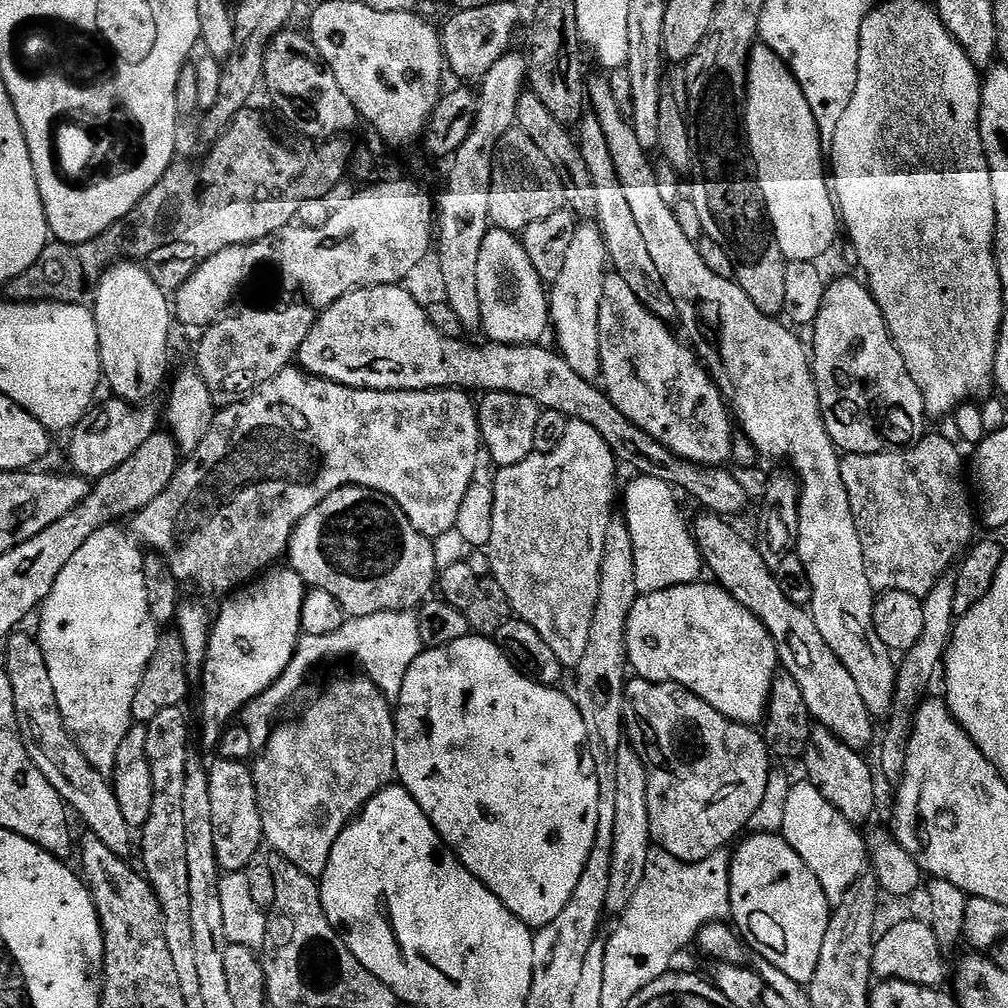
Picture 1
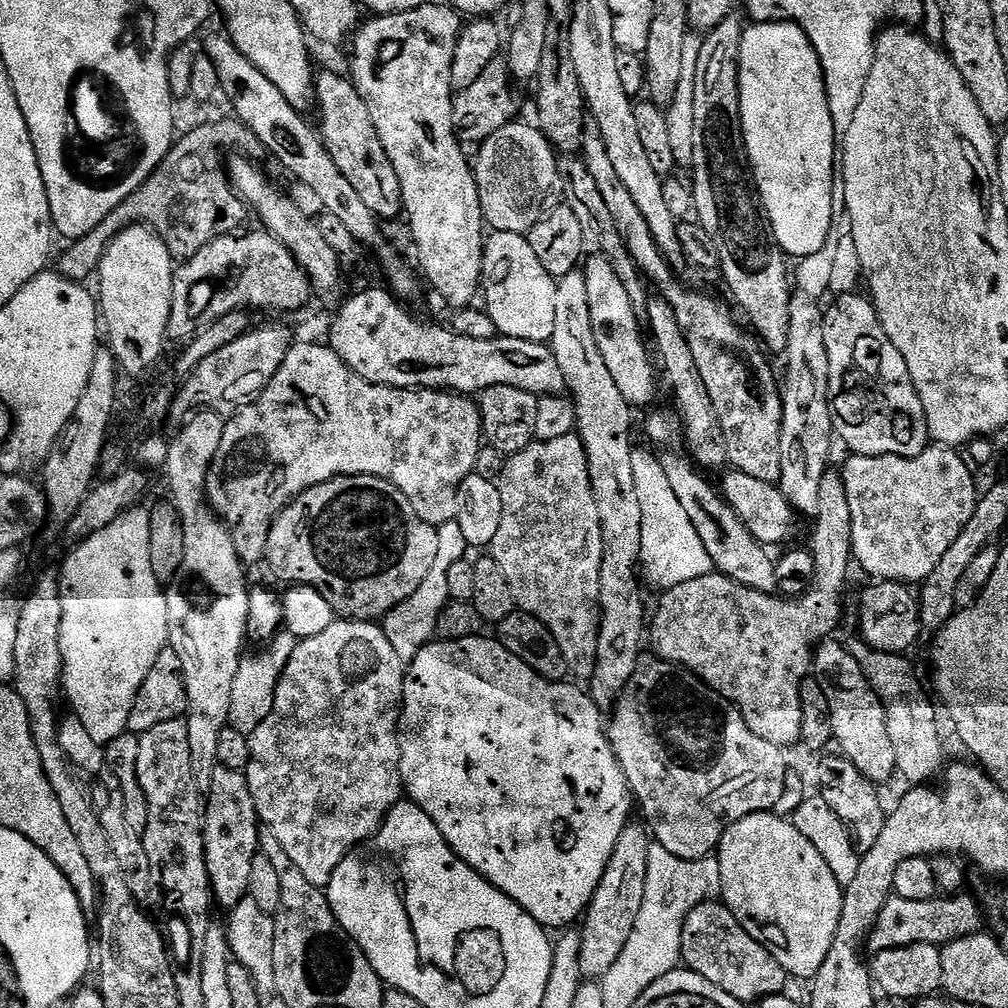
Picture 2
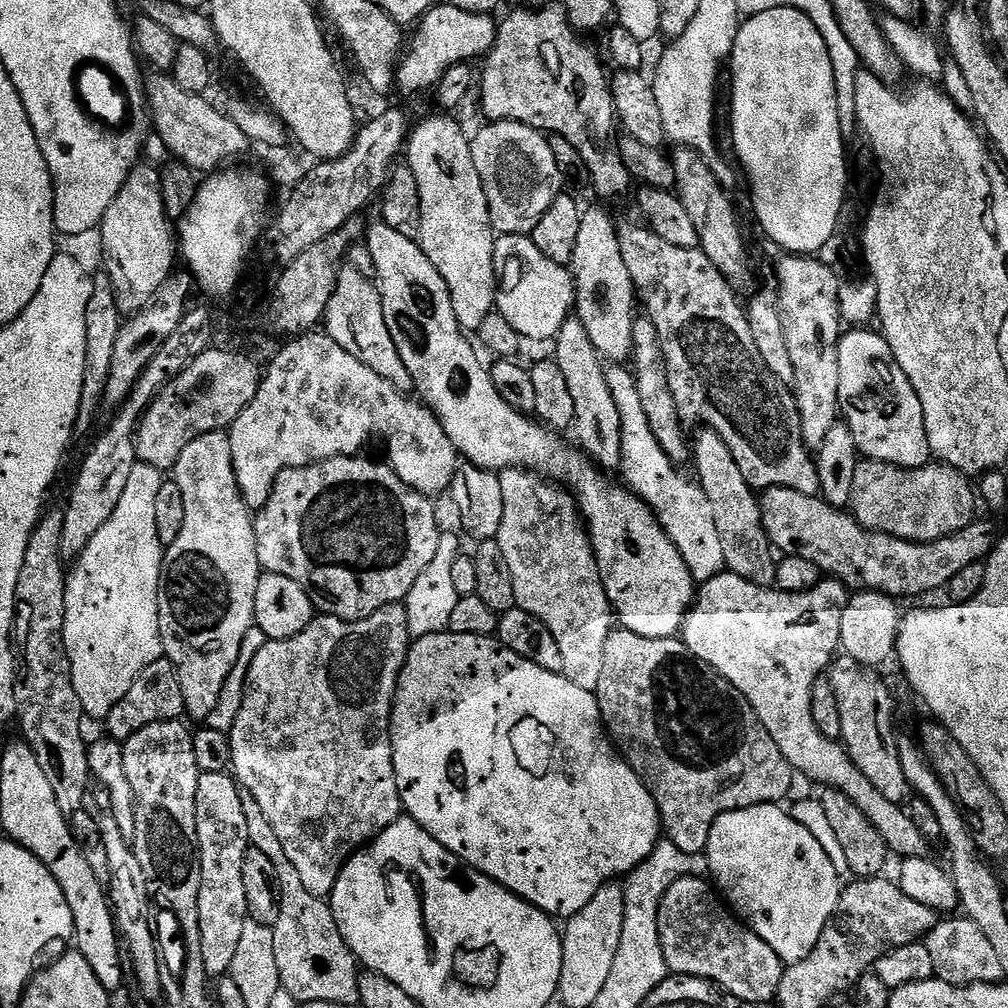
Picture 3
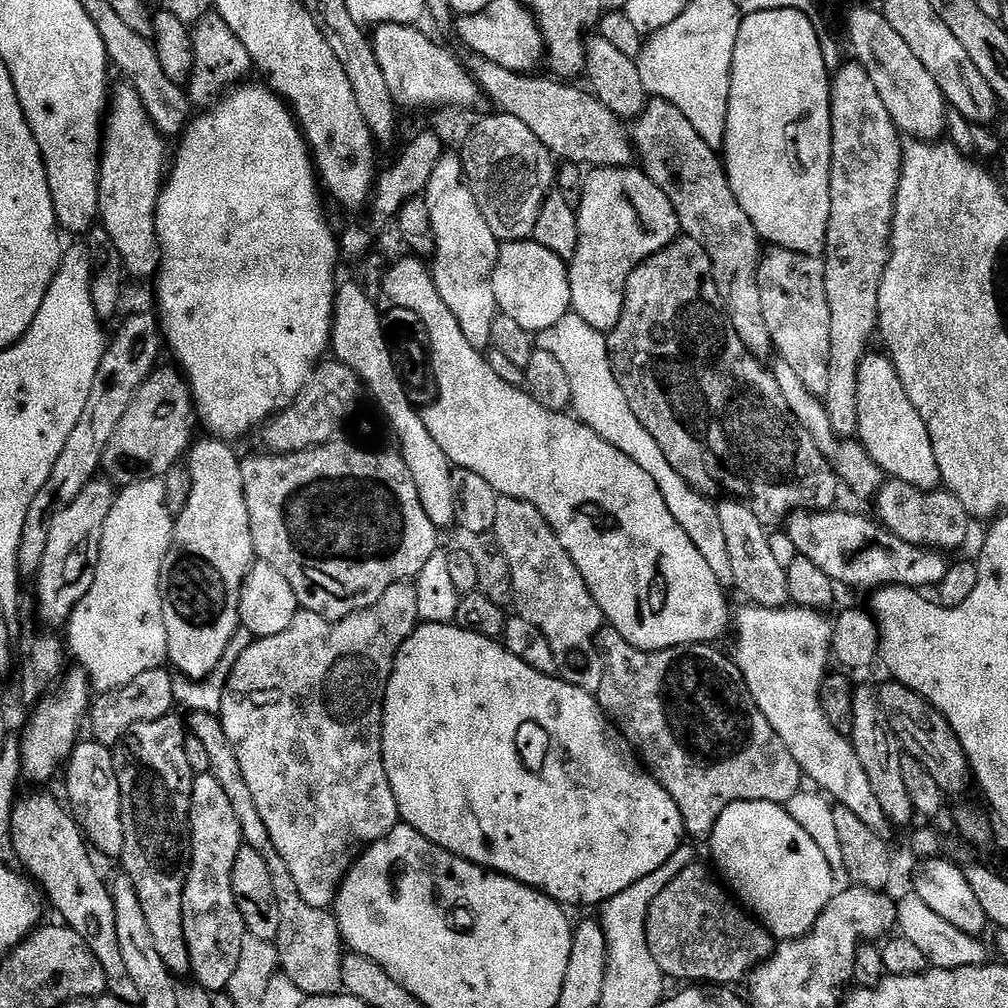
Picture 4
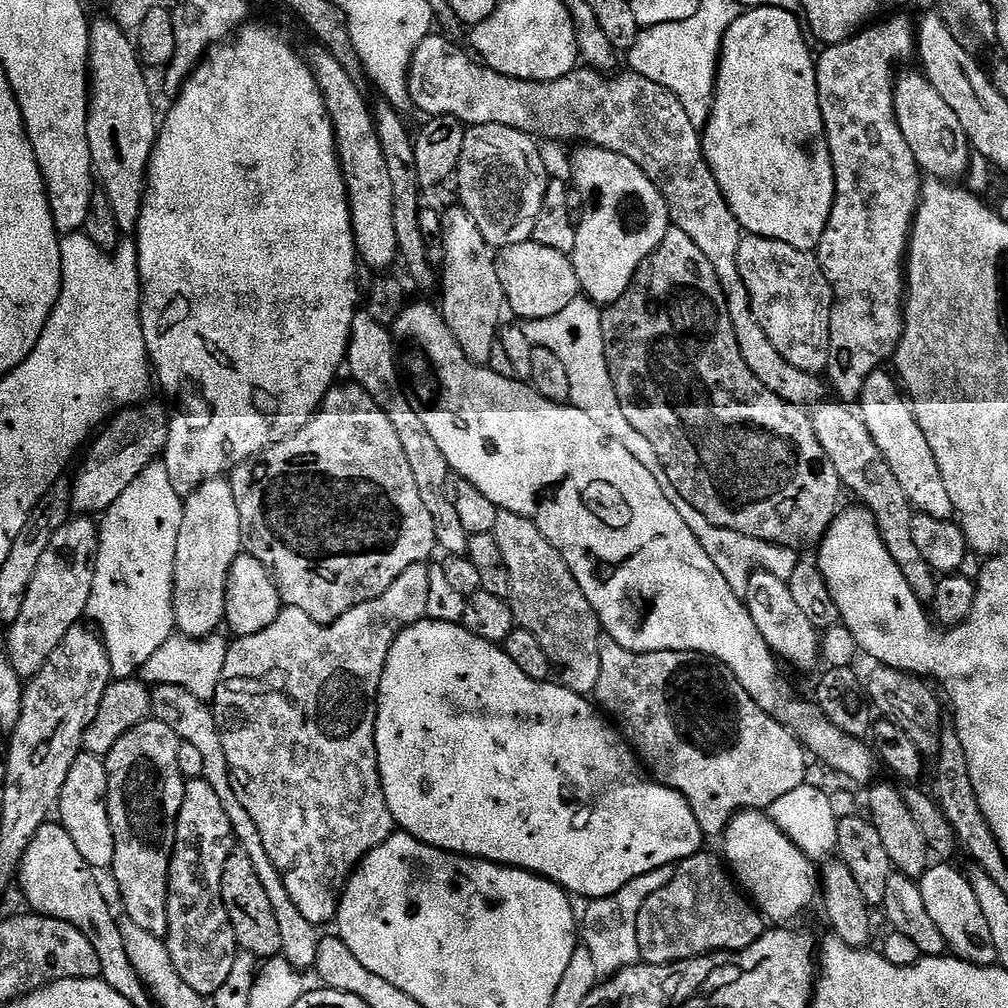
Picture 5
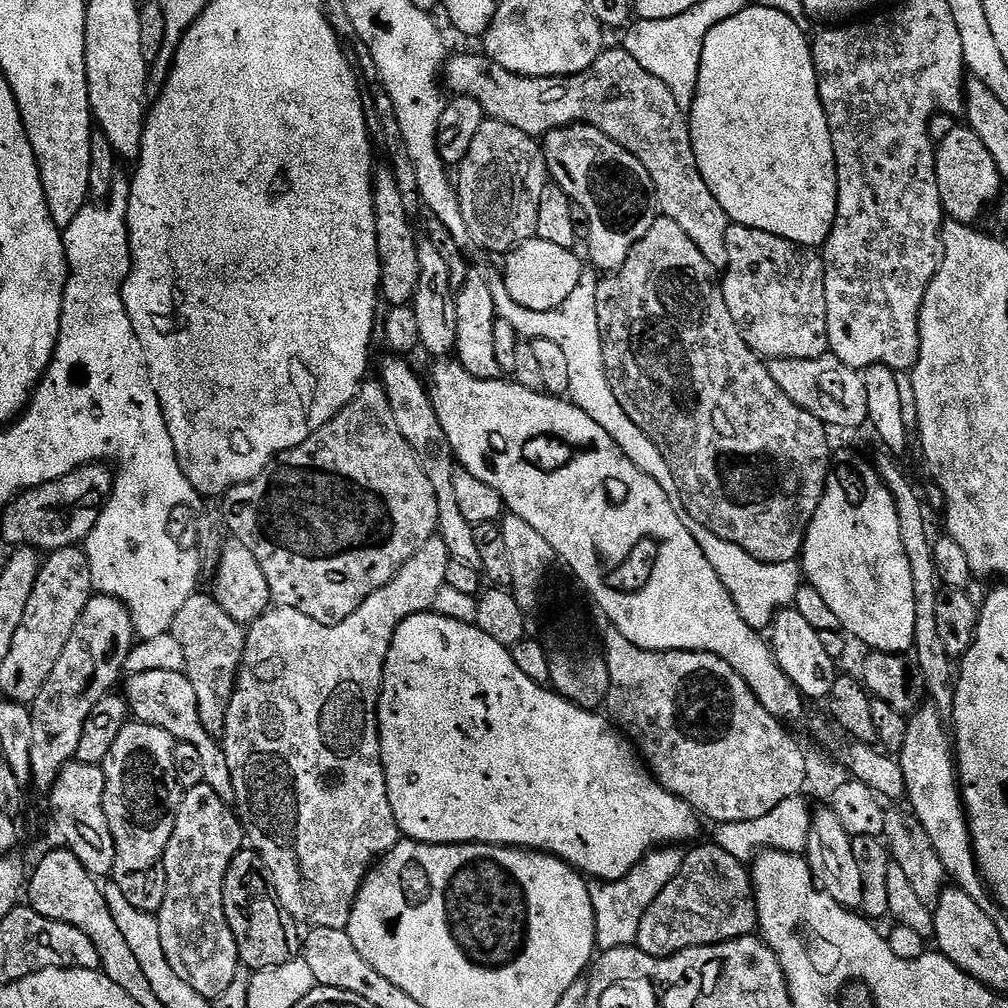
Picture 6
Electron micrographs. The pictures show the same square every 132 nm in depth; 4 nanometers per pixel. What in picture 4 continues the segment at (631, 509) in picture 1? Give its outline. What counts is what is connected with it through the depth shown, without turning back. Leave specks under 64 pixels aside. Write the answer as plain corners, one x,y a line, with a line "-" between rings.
569,314
554,322
554,326
538,333
534,344
539,351
554,354
562,370
566,370
572,395
570,408
576,419
610,442
610,446
622,450
626,458
638,462
638,466
642,466
642,470
654,478
658,490
662,490
662,498
666,498
666,506
670,506
670,514
674,514
678,526
690,534
690,542
698,546
698,554
702,554
710,570
714,570
714,578
718,578
722,585
731,585
730,554
726,554
726,538
722,535
722,522
718,522
718,507
709,497
693,490
666,462
658,442
650,438
650,430
646,430
646,426
634,418
634,410
630,410
630,402
626,402
626,394
622,394
622,386
618,386
618,378
614,378
614,370
610,366
607,335
586,328
580,316

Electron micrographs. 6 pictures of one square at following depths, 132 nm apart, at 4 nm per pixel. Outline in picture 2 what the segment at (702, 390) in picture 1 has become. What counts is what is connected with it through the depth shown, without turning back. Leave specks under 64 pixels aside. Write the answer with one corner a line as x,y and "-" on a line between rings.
589,255
583,261
582,271
586,278
594,342
598,342
598,350
602,350
602,359
605,360
610,375
613,376
618,390
622,390
622,398
626,398
628,404
639,406
650,403
656,396
656,380
652,377
654,356
649,345
648,348
644,345
644,336
640,333
643,332
642,326
634,314
630,294
626,294
626,286
622,286
618,274
614,274
614,266
610,266
610,262
606,262
602,255

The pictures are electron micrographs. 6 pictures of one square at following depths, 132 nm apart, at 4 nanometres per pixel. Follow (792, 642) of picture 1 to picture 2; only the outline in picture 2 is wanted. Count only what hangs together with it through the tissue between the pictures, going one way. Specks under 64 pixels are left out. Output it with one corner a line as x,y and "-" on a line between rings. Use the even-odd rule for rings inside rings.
664,452
660,456
660,468
664,471
667,491
678,498
682,510
690,522
694,522
694,530
698,530
698,538
702,538
702,546
706,546
706,554
710,554
713,569
719,575
729,576
747,588
759,592
776,592
776,560
765,545
758,543
750,534
750,530
738,518
738,514
723,495
707,480
705,473
687,455
679,456
676,452
-
829,638
814,652
814,679
822,686
826,702
830,702
830,722
835,747
862,775
873,784
883,786
891,776
897,775
894,762
894,746
890,746
890,734
886,734
884,704
870,686
862,666
853,658
851,651

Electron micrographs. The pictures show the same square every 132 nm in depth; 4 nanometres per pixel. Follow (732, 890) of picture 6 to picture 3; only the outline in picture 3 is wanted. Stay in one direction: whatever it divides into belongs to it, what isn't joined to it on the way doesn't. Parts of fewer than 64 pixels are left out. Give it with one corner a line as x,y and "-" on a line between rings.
680,876
669,888
667,885
663,889
660,898
660,913
658,914
658,930
660,931
660,941
662,942
662,954
668,963
669,973
675,974
676,976
697,976
699,980
706,980
709,984
716,985
717,988
727,992
729,996
733,996
739,1000
745,1000
749,1006
773,1003
778,994
778,986
784,977
786,967
784,961
780,960
778,954
774,954
774,950
770,950
770,946
766,946
766,942
762,942
762,938
758,938
758,934
754,934
747,924
741,922
733,915
727,903
714,891
713,885
707,879
705,880
699,880
696,876

